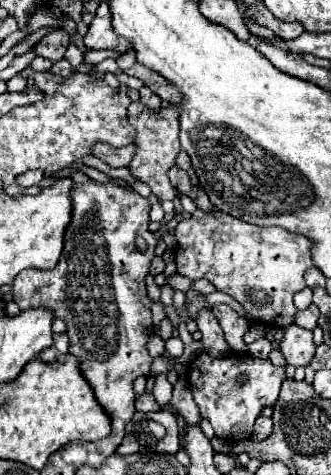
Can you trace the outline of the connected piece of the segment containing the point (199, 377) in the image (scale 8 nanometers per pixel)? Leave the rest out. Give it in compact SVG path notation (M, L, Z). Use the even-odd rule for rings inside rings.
M202 353L188 365L188 383L196 405L200 407L200 415L212 423L216 437L230 443L244 441L252 435L256 417L264 407L272 407L276 403L284 379L284 367L276 367L268 359L254 359L250 355L214 359L208 353ZM240 373L248 375L248 381L242 385L236 383Z

